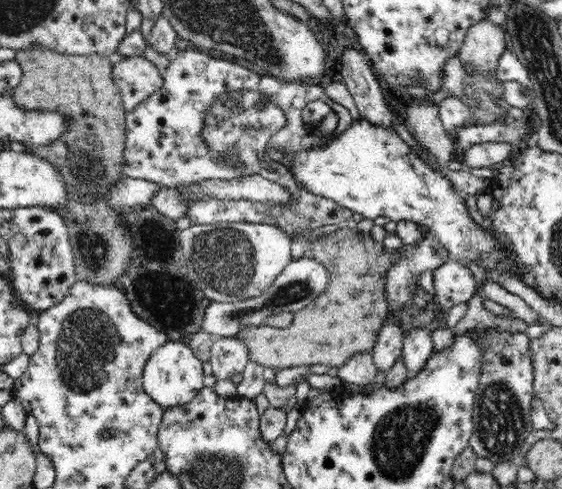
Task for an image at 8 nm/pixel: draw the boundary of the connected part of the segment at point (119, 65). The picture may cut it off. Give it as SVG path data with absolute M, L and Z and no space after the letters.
M143 55L115 59L112 76L127 112L160 89L164 79L161 70Z

